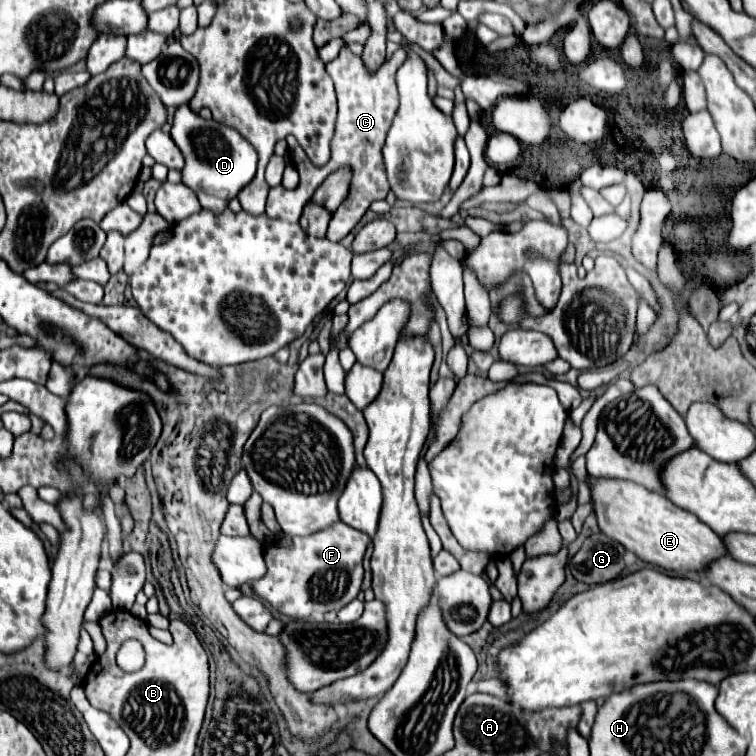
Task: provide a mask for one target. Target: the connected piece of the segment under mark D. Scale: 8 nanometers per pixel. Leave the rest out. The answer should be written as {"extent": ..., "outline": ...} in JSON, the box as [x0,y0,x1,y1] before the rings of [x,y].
{"extent":[170,103,258,209],"outline":[[[188,103],[176,109],[170,135],[186,161],[182,169],[182,183],[196,193],[200,205],[206,209],[224,209],[228,201],[236,197],[238,191],[244,189],[256,175],[258,153],[248,143],[248,139],[244,139],[236,129],[224,123],[202,119],[188,107]]]}

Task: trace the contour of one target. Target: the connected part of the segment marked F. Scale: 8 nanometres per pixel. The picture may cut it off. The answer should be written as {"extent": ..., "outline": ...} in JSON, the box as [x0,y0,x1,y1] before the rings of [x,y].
{"extent":[250,521,370,617],"outline":[[[338,521],[332,525],[332,529],[314,533],[314,537],[294,537],[290,545],[284,545],[280,541],[268,543],[264,549],[264,561],[266,561],[266,575],[260,579],[250,581],[252,593],[262,599],[264,603],[270,603],[274,611],[288,615],[288,617],[310,617],[316,611],[340,611],[344,605],[348,605],[352,599],[356,599],[360,585],[362,585],[362,557],[370,543],[370,537],[344,525]]]}

